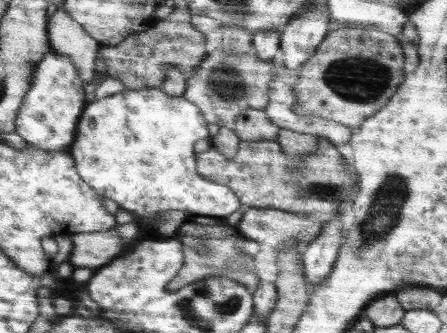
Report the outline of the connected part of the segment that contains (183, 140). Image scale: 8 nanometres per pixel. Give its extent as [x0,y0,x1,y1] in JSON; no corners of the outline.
[68,88,242,235]

